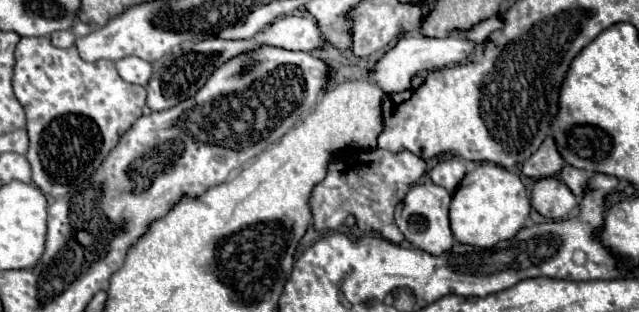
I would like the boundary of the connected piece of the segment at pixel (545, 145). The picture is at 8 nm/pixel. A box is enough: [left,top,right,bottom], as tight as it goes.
[522,137,564,179]

